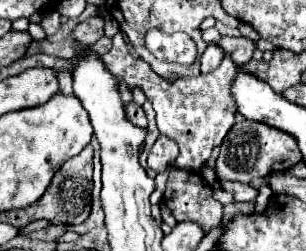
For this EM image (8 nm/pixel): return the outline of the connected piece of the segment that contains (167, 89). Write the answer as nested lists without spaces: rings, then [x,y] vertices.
[[[119,32],[117,38],[113,40],[113,48],[101,56],[101,62],[115,76],[117,84],[125,84],[129,90],[141,88],[145,92],[145,96],[153,104],[159,134],[175,140],[179,146],[179,156],[175,162],[183,170],[199,172],[207,162],[207,158],[211,156],[213,148],[223,142],[223,138],[235,124],[237,106],[231,96],[231,84],[235,80],[237,66],[231,64],[227,56],[219,64],[219,68],[215,68],[215,72],[211,74],[195,76],[195,78],[179,78],[175,84],[167,84],[167,80],[157,76],[149,68],[149,64],[131,56],[123,40],[123,34]]]

